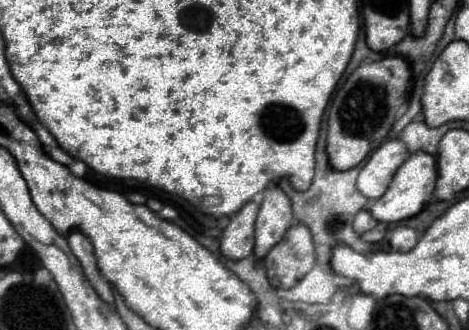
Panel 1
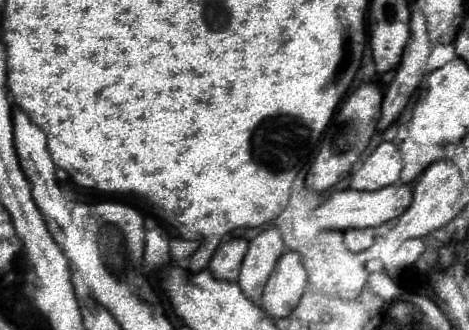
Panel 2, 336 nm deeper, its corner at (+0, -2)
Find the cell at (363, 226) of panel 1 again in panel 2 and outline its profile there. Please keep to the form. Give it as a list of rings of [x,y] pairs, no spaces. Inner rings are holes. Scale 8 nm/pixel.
[[[366,227],[366,229],[346,229],[344,231],[344,243],[350,251],[364,251],[374,243],[374,229]]]

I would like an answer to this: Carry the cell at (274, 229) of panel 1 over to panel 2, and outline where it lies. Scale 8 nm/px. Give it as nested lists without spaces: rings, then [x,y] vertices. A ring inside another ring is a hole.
[[[268,227],[250,241],[250,249],[242,261],[242,271],[238,277],[240,289],[248,299],[260,299],[262,289],[282,253],[284,241],[278,227]]]

